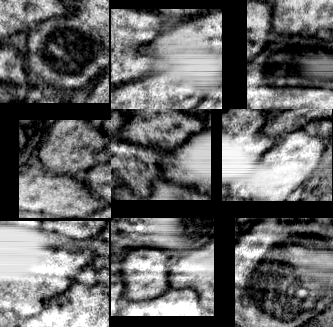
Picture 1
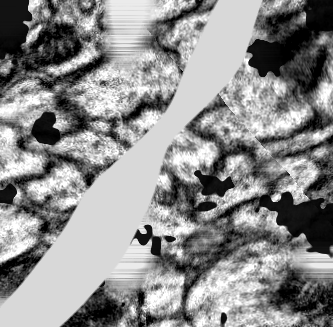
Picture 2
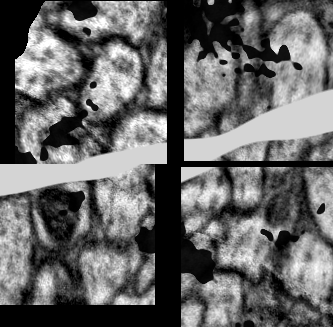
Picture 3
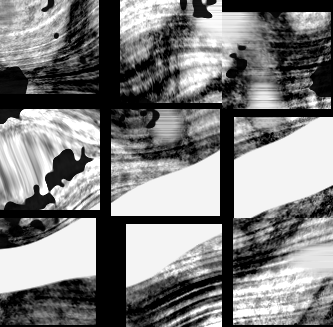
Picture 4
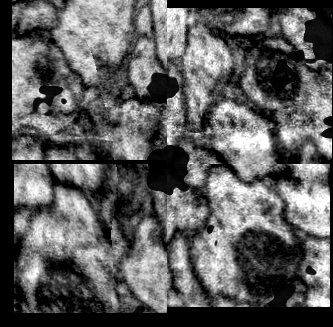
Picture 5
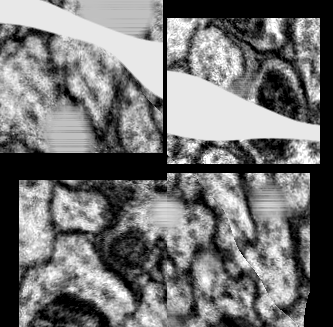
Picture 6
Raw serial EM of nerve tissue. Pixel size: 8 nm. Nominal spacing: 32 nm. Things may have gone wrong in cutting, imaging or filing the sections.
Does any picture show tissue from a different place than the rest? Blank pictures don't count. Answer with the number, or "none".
4

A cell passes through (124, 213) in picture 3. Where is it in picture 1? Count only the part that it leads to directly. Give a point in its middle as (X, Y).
(125, 108)

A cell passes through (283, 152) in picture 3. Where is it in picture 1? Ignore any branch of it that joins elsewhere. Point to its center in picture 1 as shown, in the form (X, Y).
(280, 172)

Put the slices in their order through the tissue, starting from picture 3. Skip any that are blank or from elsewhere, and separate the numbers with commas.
3, 2, 5, 6, 1

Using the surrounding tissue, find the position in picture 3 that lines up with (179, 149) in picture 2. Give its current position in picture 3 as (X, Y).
(201, 194)

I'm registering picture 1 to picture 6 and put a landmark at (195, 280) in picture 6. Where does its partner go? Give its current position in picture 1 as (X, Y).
(199, 109)

